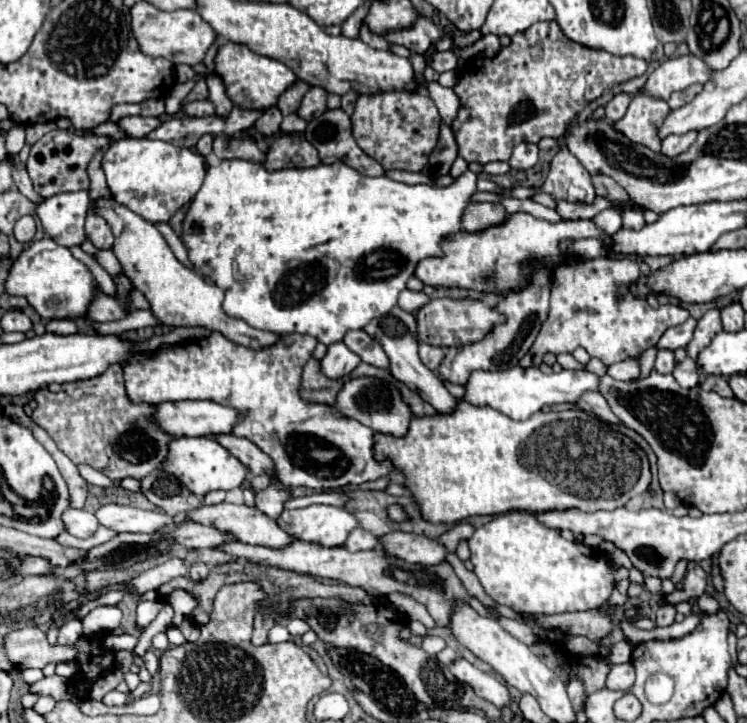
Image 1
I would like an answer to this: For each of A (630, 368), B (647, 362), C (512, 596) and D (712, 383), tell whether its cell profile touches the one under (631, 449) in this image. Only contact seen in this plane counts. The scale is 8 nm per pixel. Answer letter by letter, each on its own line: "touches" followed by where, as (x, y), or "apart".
A: apart
B: apart
C: touches (516, 510)
D: apart

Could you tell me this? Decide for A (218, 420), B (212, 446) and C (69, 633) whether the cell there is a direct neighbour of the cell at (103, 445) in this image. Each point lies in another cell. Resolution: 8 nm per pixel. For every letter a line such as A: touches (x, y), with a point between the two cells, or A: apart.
A: touches (160, 426)
B: touches (167, 453)
C: apart

